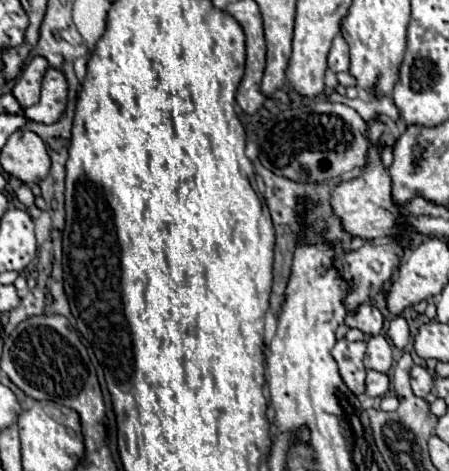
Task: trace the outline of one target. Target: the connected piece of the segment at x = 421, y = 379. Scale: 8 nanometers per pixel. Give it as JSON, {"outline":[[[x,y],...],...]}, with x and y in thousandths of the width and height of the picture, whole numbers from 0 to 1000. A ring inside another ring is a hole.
{"outline":[[[920,775],[920,783],[915,783],[915,826],[924,830],[924,839],[947,847],[960,834],[960,822],[964,822],[964,800],[955,796],[955,788],[947,779]]]}

